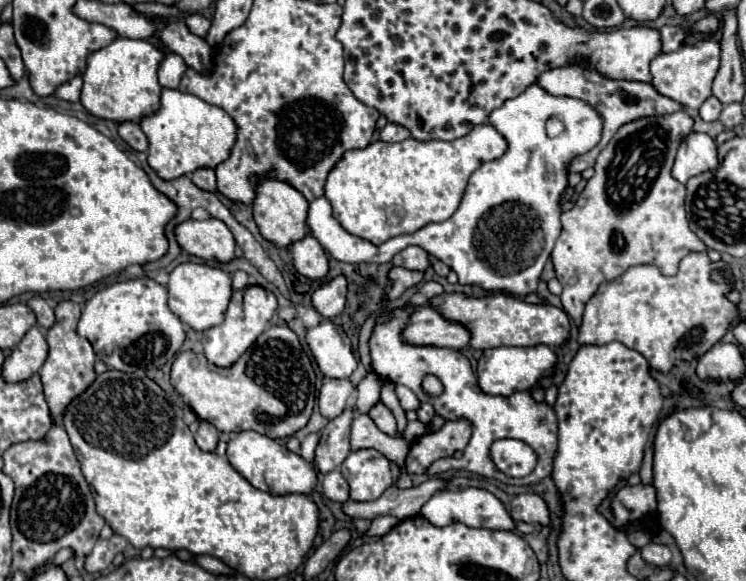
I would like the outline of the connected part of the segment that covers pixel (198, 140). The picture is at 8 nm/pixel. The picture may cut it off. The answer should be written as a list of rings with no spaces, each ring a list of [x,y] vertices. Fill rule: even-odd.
[[[163,89],[160,102],[161,109],[151,117],[141,119],[139,125],[149,139],[147,161],[161,179],[173,181],[201,167],[215,169],[229,157],[229,149],[233,149],[233,141],[237,139],[237,125],[233,125],[229,113],[177,89]]]

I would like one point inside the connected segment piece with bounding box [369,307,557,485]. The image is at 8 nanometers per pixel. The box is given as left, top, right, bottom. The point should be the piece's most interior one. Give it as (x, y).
(493, 417)

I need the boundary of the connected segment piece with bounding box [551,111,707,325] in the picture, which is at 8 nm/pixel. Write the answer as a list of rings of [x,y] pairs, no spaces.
[[[685,113],[671,115],[655,115],[643,117],[623,125],[607,147],[599,153],[595,161],[595,175],[587,181],[587,187],[577,197],[571,211],[563,211],[561,225],[563,231],[553,247],[551,261],[555,265],[557,279],[563,285],[561,303],[567,315],[581,325],[583,309],[589,297],[597,291],[601,281],[613,281],[613,277],[621,277],[625,269],[633,265],[657,265],[661,273],[675,275],[685,253],[705,253],[705,243],[689,229],[687,212],[683,207],[686,197],[686,187],[677,179],[671,177],[673,159],[679,143],[687,137],[693,127],[693,119]]]

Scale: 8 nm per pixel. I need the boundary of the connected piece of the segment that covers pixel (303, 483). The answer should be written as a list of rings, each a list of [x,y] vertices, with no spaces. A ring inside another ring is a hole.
[[[241,431],[227,443],[229,463],[255,487],[271,495],[289,495],[289,493],[311,493],[317,483],[317,471],[313,463],[305,461],[297,453],[291,453],[283,443],[277,443],[257,431]]]

